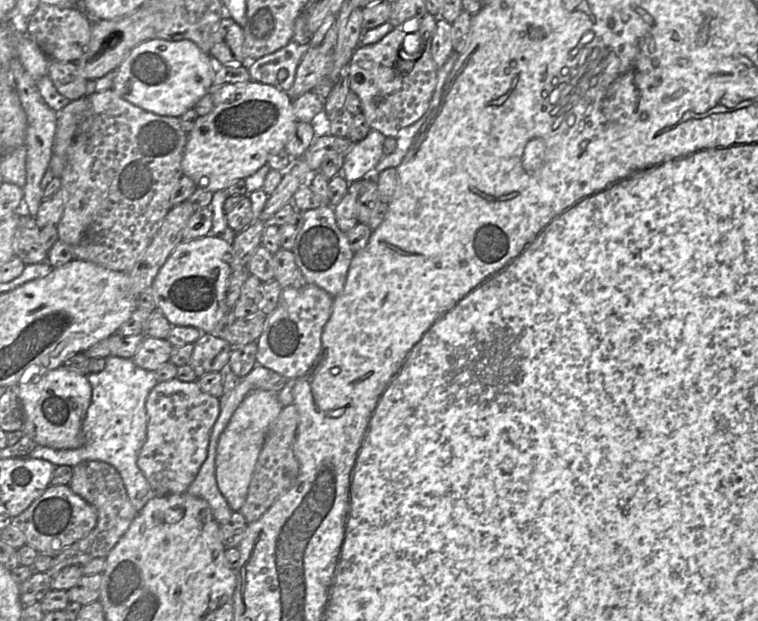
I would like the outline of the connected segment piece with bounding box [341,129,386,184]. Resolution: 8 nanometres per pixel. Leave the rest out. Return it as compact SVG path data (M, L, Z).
M371 129L360 142L354 143L344 158L341 174L350 184L375 175L375 168L383 154L385 136Z

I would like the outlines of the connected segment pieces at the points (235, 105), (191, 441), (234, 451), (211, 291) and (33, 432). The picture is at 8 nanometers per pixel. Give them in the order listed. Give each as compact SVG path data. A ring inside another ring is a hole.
M254 80L236 84L223 84L213 93L213 104L214 106L211 112L203 116L198 116L193 129L188 133L184 155L182 158L182 170L184 175L190 177L194 181L196 187L214 193L218 190L225 190L239 179L245 179L248 176L251 176L264 164L266 164L272 155L276 154L281 149L284 149L287 142L295 134L298 119L294 114L293 100L285 91L282 91L272 85L263 84Z
M175 377L153 387L146 399L147 429L137 465L156 496L186 493L207 457L210 435L219 413L219 398L203 392L197 381L183 382Z
M265 390L250 392L235 410L219 437L215 459L216 481L221 494L234 512L241 510L245 503L252 475L270 426L283 409L277 394Z
M208 234L201 238L183 240L168 257L153 281L157 309L172 326L190 326L202 333L220 334L221 329L232 319L232 310L226 304L227 287L233 273L232 260L232 244L220 236Z
M64 365L41 373L30 382L18 384L18 399L23 413L23 430L38 445L54 449L73 449L83 444L82 425L91 403L92 387L87 375Z

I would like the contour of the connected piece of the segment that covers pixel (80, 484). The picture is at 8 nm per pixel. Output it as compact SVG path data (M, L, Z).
M86 460L75 465L69 487L75 494L95 508L97 524L86 537L76 541L60 554L53 557L51 566L46 571L52 578L68 566L83 566L94 558L106 558L108 553L128 530L138 513L128 497L119 472L115 467L106 462Z

